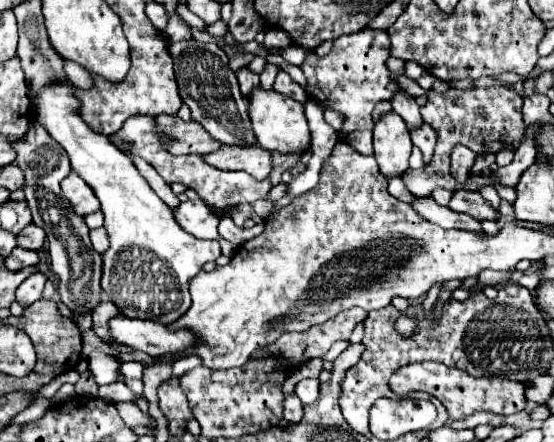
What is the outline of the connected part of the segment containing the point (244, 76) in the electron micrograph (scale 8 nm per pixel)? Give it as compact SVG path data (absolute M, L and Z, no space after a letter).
M246 65L246 67L242 67L242 69L238 69L238 71L236 71L236 77L238 77L238 83L240 83L242 95L250 93L250 89L252 89L254 85L258 85L258 83L260 83L260 81L258 81L258 75L256 75L254 71L250 71L250 69L248 69L248 65Z

